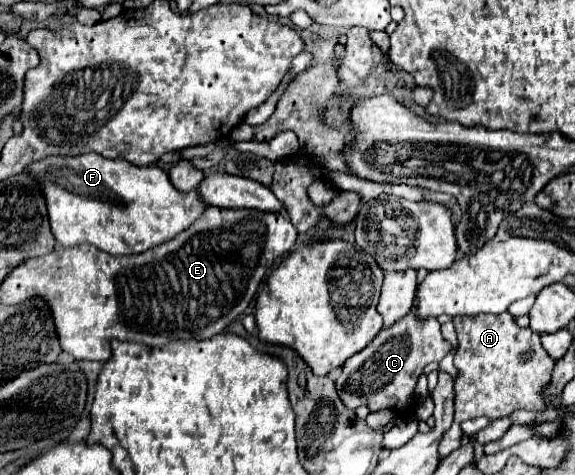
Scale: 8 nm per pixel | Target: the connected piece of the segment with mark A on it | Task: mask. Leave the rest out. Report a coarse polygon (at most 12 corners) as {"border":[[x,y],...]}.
{"border":[[509,312],[453,318],[455,418],[545,410],[555,360]]}

